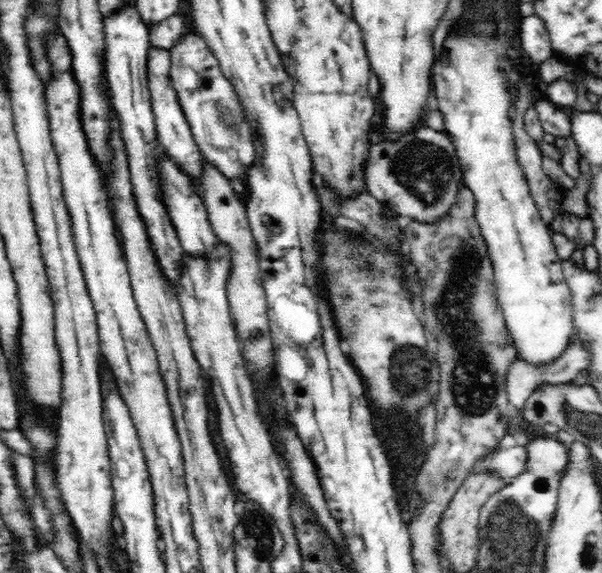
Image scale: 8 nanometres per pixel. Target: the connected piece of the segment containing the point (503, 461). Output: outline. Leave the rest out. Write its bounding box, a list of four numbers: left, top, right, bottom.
[473,446,525,483]

